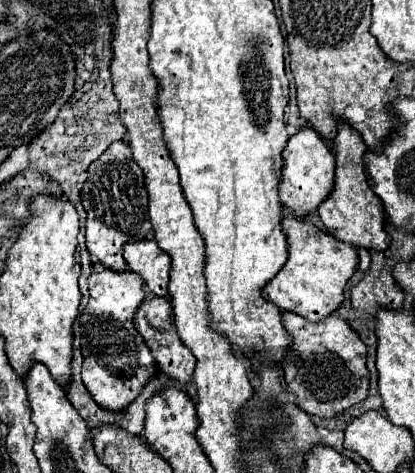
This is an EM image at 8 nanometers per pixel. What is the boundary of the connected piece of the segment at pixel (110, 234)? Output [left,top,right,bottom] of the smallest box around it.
[81,140,151,270]

